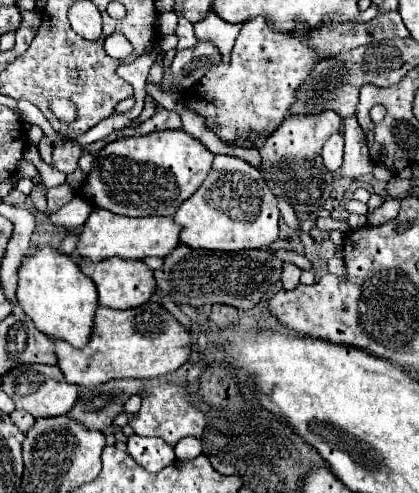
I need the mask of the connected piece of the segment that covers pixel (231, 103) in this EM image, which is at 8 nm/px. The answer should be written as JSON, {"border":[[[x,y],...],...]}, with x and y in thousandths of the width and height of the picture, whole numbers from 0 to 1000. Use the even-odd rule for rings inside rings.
{"border":[[[625,32],[587,41],[549,105],[549,126],[506,134],[482,162],[439,191],[444,219],[487,235],[492,256],[539,292],[606,300],[611,288],[597,284],[592,272],[606,268],[616,284],[640,280],[683,239],[692,211],[706,207],[706,187],[721,166],[745,150],[749,134],[773,122],[730,85],[749,61],[754,57],[740,57],[726,41],[706,41],[697,65],[649,61]]]}

